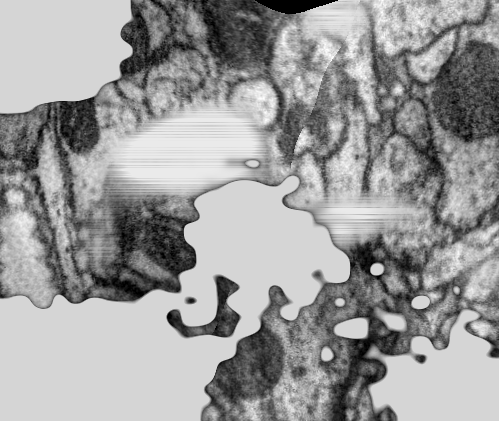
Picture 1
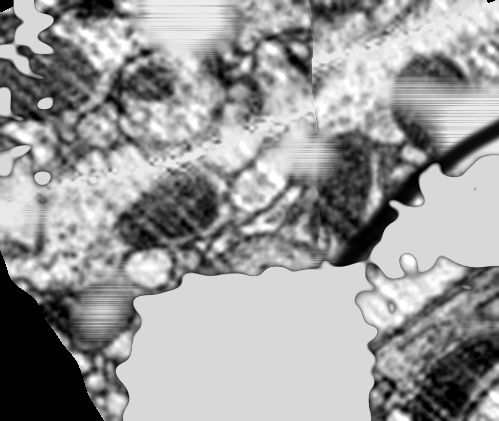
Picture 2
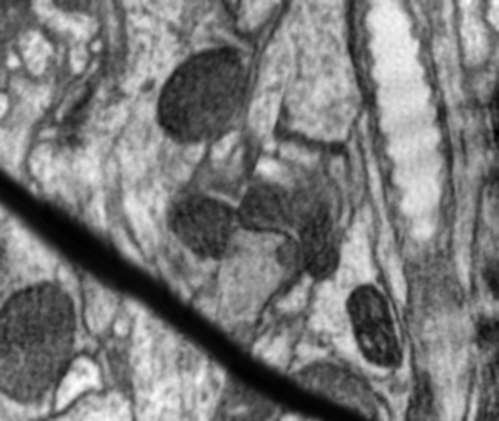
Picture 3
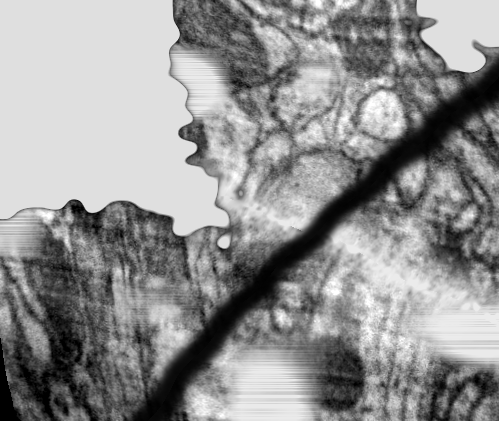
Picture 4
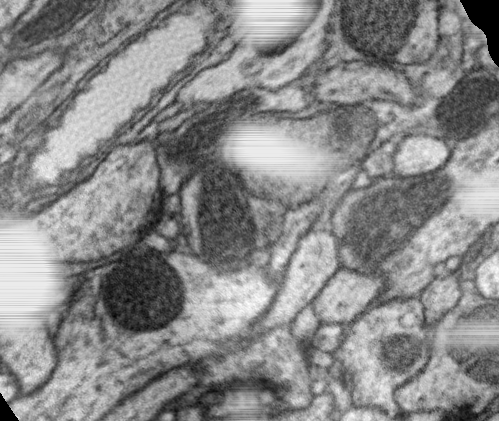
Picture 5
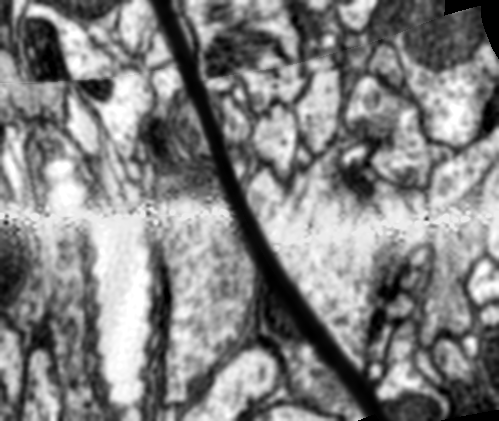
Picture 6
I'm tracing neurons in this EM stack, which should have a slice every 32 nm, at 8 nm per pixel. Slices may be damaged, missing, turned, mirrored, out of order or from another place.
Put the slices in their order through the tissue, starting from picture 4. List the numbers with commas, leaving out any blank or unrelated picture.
4, 6, 1, 3, 2, 5

